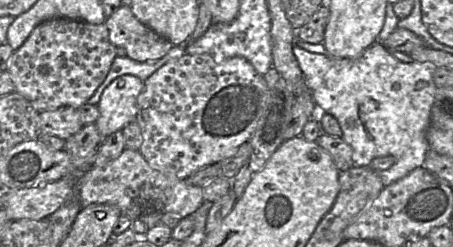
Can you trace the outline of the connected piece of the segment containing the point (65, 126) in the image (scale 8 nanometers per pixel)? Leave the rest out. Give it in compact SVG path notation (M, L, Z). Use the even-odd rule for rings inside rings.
M64 106L39 113L39 132L67 140L83 128L79 110Z

